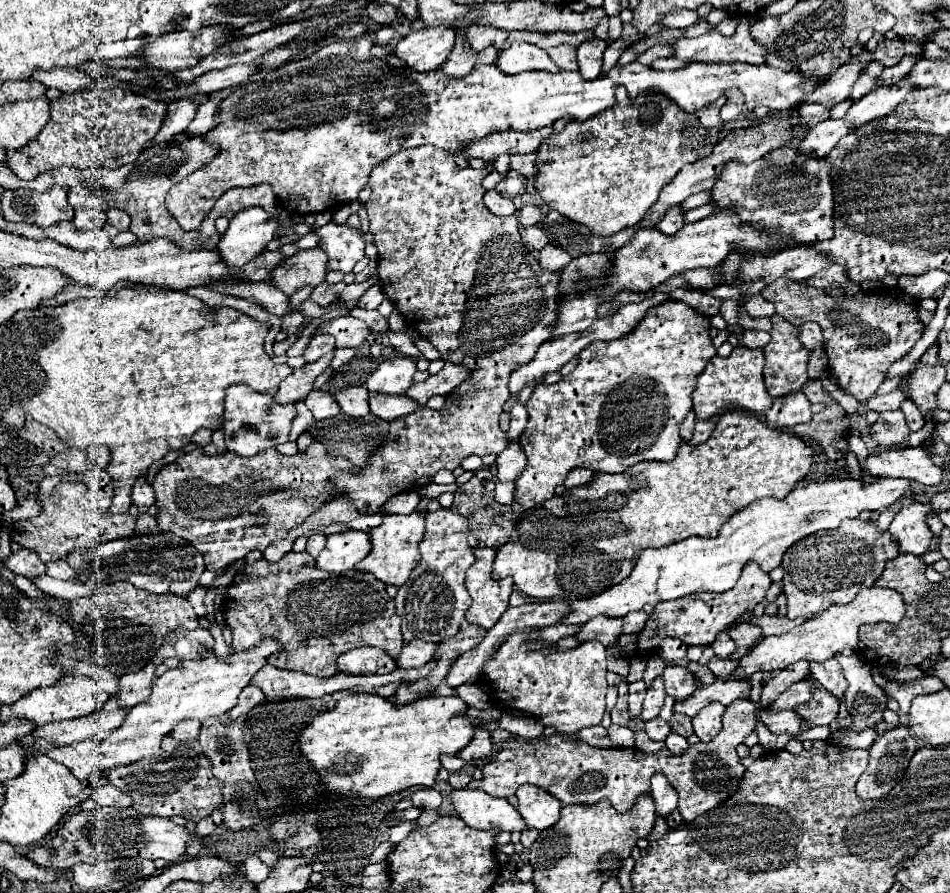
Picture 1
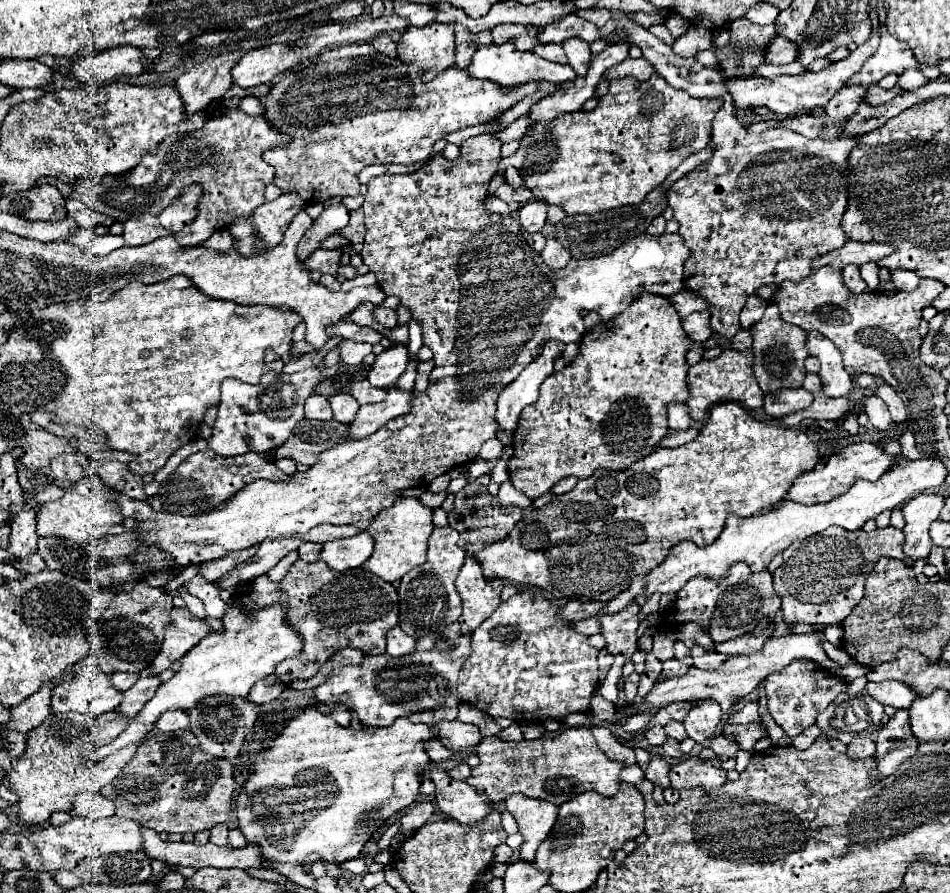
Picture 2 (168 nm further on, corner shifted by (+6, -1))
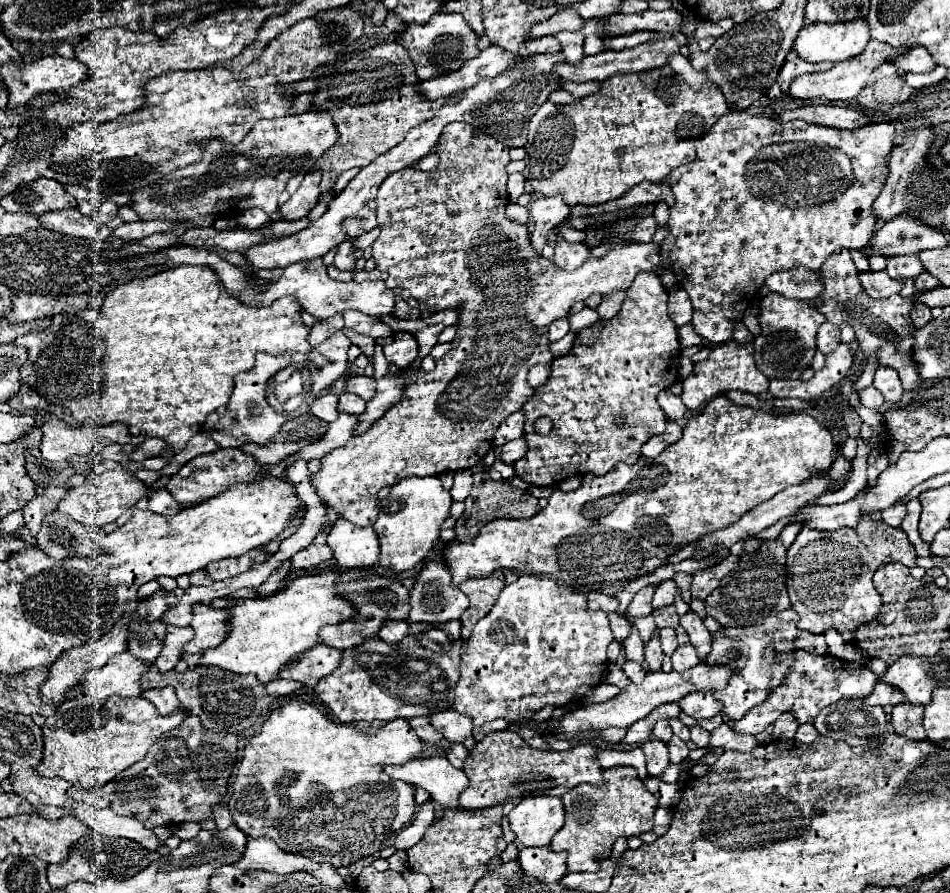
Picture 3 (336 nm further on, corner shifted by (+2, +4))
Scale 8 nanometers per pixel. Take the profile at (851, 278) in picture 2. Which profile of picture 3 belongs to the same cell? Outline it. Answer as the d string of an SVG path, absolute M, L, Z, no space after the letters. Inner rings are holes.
M885 271L859 273L859 281L861 281L865 293L873 299L885 299L885 297L891 297L903 289L903 281L889 279L889 275Z

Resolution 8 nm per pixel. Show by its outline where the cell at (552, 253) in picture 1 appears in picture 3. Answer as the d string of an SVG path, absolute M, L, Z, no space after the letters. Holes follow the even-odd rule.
M565 239L557 241L555 245L555 265L559 265L565 271L575 271L581 267L583 261L589 259L589 247L583 243L569 243Z

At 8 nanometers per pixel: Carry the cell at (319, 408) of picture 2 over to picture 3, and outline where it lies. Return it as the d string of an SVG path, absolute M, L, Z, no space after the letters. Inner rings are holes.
M323 395L323 397L315 399L313 405L311 405L311 413L315 417L327 421L327 423L335 421L339 417L339 413L337 413L337 395Z

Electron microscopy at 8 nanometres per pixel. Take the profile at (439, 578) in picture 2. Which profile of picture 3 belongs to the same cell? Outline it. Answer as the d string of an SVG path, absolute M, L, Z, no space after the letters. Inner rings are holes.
M439 543L439 545L433 547L427 565L415 577L415 587L411 591L411 615L409 615L409 621L425 621L425 623L433 623L433 625L447 623L447 621L459 619L461 613L469 607L467 595L461 589L451 587L451 575L447 575L447 567L443 567L443 561L439 559L439 549L443 549L443 547L445 547L445 543Z

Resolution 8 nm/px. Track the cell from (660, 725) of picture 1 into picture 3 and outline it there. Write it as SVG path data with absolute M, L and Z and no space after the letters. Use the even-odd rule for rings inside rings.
M657 721L657 725L655 725L655 729L653 729L653 735L659 739L659 741L663 741L663 743L669 743L669 739L673 737L673 731L671 731L671 727L669 727L669 721Z

